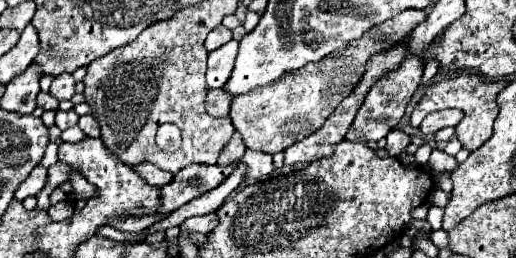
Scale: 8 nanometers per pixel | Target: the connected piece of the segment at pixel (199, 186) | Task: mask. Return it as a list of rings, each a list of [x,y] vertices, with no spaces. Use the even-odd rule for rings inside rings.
[[[192,163],[184,167],[180,173],[174,175],[174,181],[170,185],[160,187],[160,191],[164,193],[164,205],[158,211],[176,211],[188,201],[216,189],[216,185],[220,185],[236,169],[236,165],[238,163],[228,167]]]

